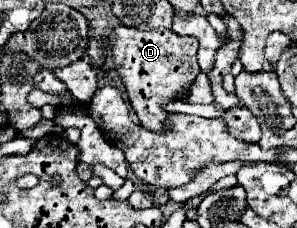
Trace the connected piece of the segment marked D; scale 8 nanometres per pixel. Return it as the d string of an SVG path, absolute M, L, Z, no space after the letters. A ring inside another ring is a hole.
M124 25L112 27L108 35L112 35L112 61L126 91L130 93L132 109L138 111L138 119L146 129L160 133L168 117L162 105L182 97L188 85L200 73L196 61L198 41L194 37L180 37L172 29L140 31Z

